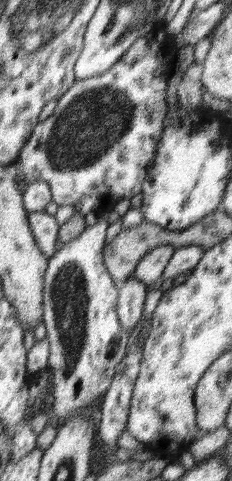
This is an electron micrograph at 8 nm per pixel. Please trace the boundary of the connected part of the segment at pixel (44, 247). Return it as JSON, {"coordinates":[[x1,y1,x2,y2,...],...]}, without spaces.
{"coordinates":[[29,211,27,219,36,245,50,258,56,252,60,223,45,211]]}

